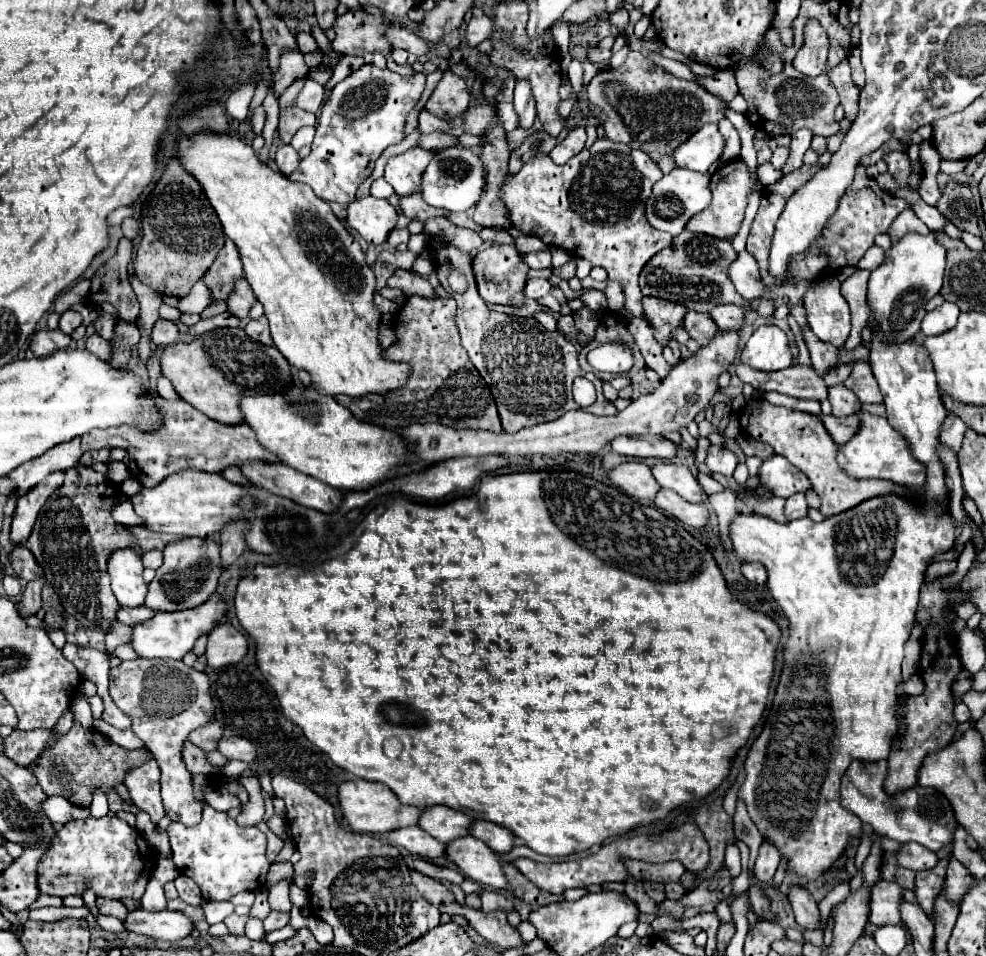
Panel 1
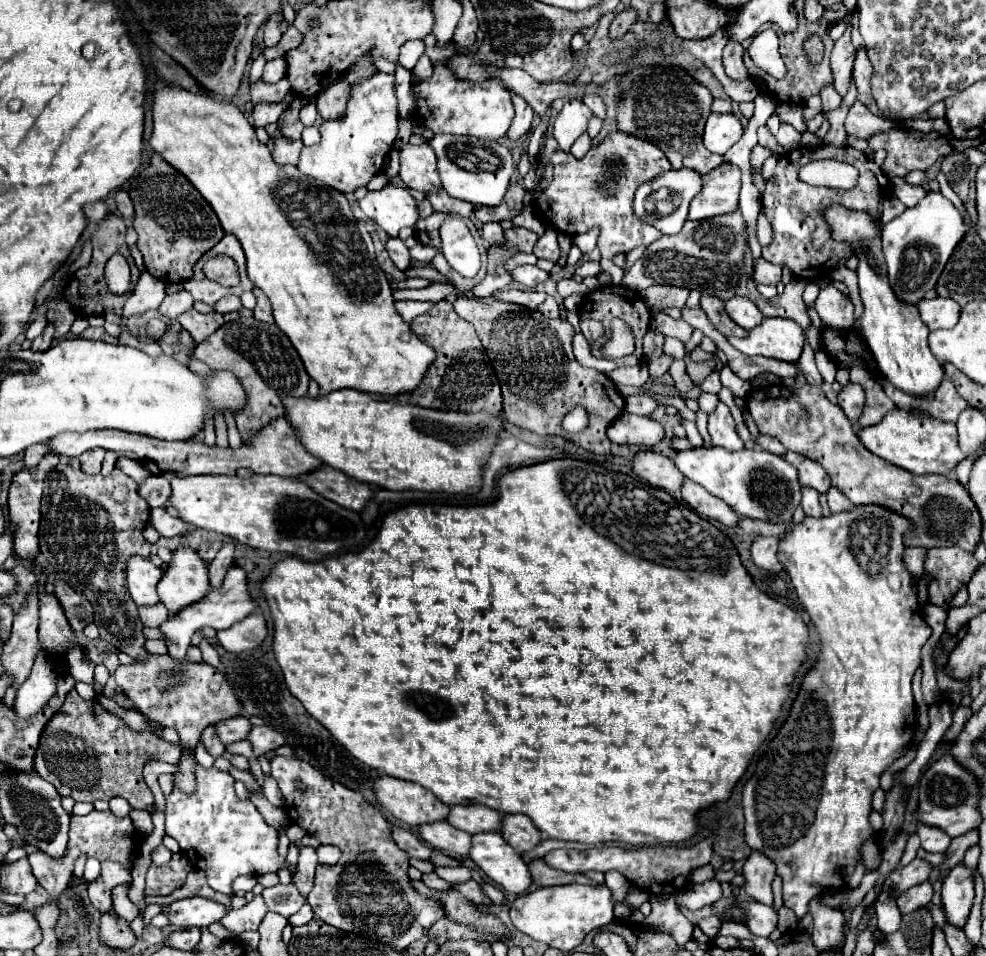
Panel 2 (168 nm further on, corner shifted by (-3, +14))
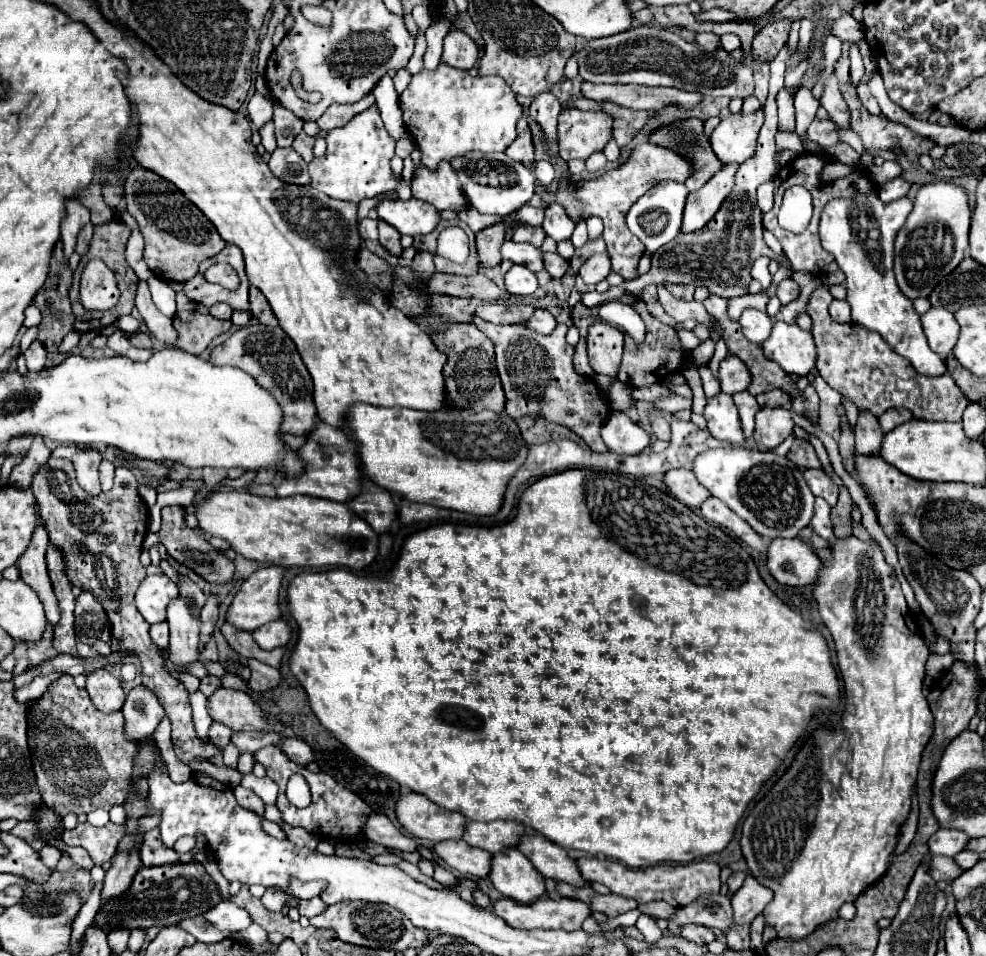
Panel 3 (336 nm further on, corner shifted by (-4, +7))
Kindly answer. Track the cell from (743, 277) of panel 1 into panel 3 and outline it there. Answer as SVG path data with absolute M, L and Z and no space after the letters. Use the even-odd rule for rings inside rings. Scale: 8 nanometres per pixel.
M792 279L780 281L780 285L776 287L776 297L782 301L782 305L788 305L798 297L798 285Z

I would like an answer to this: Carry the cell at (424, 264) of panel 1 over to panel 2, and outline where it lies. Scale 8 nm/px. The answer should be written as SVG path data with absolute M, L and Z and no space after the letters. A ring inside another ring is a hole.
M417 242L409 251L411 258L422 265L431 263L435 254L437 254L437 248L425 246L425 244L421 244L421 242Z

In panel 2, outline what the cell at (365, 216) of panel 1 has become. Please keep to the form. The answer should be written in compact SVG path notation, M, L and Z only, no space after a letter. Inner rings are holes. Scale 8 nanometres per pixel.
M383 186L383 190L377 190L377 192L367 192L365 198L359 200L359 206L363 210L363 214L367 218L371 218L373 222L377 222L389 236L397 236L401 228L405 226L415 226L417 220L419 220L419 210L417 210L417 200L409 194L407 188L401 188L401 186Z

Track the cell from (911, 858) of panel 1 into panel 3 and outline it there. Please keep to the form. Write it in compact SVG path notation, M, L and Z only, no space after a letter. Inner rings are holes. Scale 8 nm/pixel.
M938 829L930 841L930 853L932 855L944 855L944 857L954 857L956 853L960 853L970 837L966 837L962 831L954 831L954 829Z

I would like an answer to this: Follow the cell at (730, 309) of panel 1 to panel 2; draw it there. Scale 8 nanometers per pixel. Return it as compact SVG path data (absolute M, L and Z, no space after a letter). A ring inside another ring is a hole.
M735 296L727 302L727 314L745 330L753 330L763 320L761 310L749 298L741 298L741 296Z

